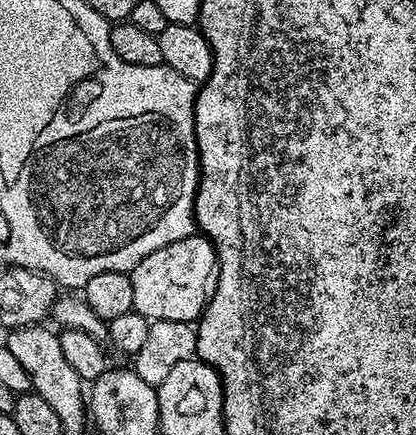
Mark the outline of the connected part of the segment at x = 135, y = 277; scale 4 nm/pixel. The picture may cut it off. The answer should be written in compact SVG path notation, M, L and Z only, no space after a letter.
M194 232L189 238L175 240L175 244L167 244L151 252L151 256L143 256L143 260L139 260L139 264L128 271L128 276L131 280L131 293L135 295L133 308L137 313L154 322L179 320L196 323L217 287L217 253L208 238Z

